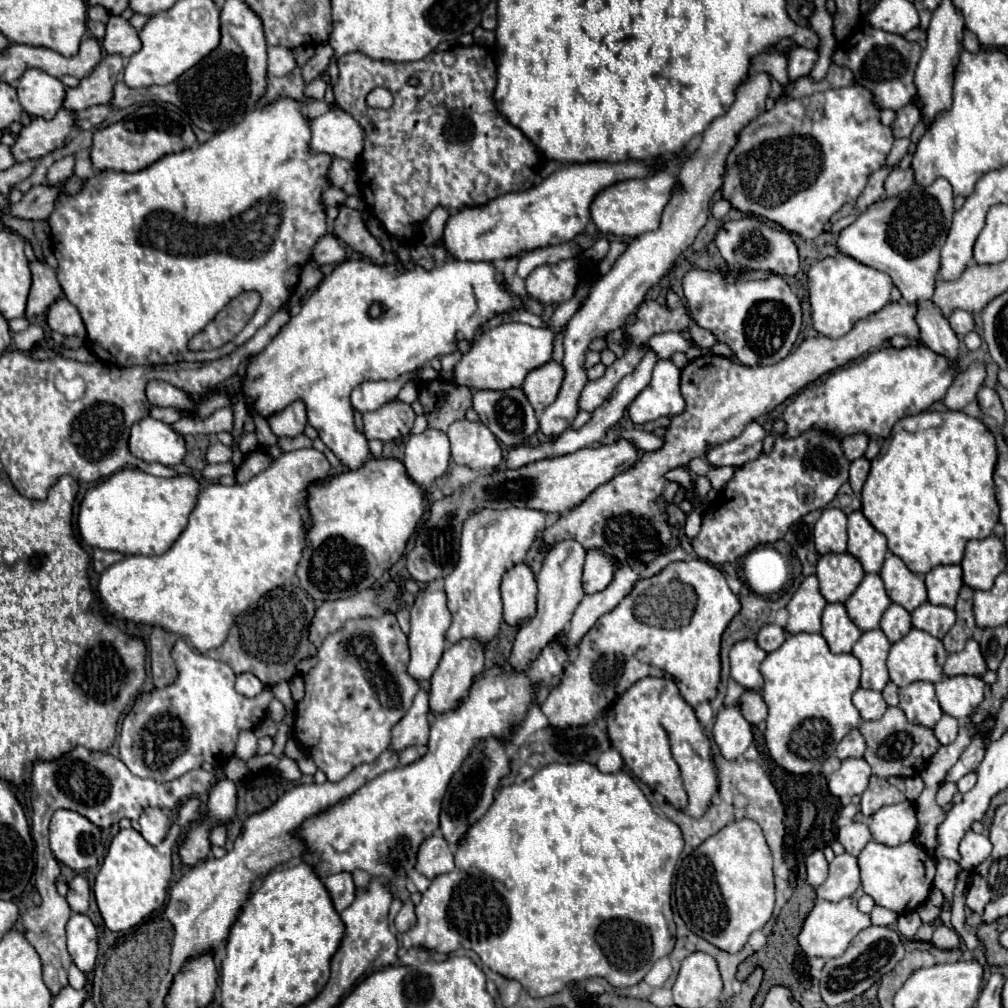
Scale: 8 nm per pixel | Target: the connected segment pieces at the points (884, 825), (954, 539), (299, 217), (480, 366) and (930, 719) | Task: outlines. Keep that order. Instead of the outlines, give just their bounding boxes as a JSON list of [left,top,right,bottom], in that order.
[[870,800,918,846],[862,410,1000,574],[50,98,332,366],[452,322,554,390],[900,682,942,728]]

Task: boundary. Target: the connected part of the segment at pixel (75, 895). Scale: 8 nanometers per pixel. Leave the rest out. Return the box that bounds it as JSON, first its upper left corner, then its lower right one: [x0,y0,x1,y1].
[66,876,90,912]

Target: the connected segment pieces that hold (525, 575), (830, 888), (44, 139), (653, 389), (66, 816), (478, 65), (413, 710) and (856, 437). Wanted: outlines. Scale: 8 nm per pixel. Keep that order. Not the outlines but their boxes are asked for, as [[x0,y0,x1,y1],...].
[[502,564,536,628],[816,852,860,902],[10,108,74,162],[628,360,684,424],[50,810,102,872],[332,46,540,242],[388,690,428,752],[842,432,870,460]]

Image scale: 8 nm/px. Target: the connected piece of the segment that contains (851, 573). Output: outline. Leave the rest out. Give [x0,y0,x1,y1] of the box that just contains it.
[816,554,866,602]

